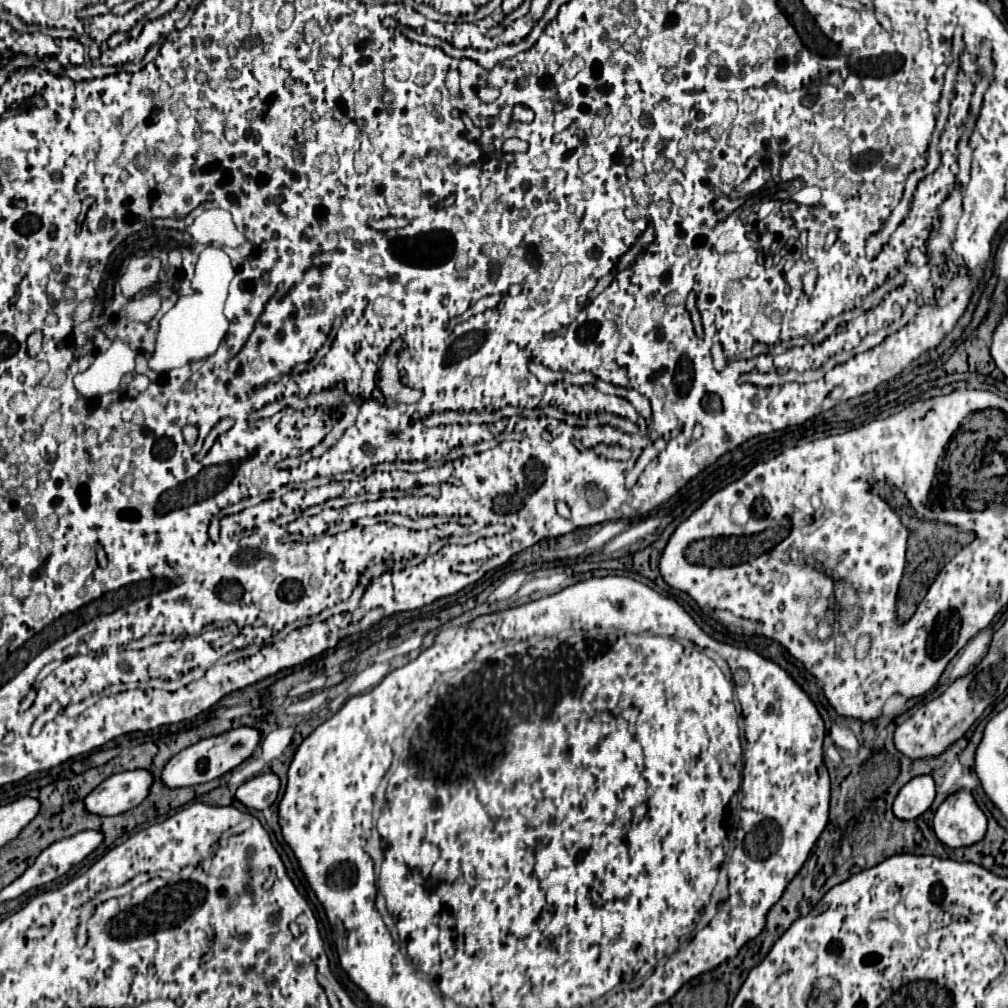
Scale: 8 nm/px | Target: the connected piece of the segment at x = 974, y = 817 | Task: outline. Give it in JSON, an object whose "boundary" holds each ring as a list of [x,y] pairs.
{"boundary":[[[969,790],[951,794],[935,812],[933,832],[949,848],[971,846],[983,840],[987,818],[975,804]]]}

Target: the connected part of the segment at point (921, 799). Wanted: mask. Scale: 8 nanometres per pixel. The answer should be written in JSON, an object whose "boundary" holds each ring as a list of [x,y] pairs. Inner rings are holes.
{"boundary":[[[917,776],[909,780],[897,794],[893,802],[893,814],[899,820],[915,820],[919,818],[935,798],[935,782],[931,776]]]}

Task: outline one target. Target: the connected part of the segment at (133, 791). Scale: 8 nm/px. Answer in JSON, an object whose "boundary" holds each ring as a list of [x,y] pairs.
{"boundary":[[[147,770],[119,772],[101,782],[91,794],[85,796],[83,804],[89,814],[97,816],[117,816],[123,814],[147,796],[151,786],[151,774]]]}

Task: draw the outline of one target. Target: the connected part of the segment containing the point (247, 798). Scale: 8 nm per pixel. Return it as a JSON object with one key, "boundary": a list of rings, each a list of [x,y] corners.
{"boundary":[[[259,774],[239,786],[235,798],[247,808],[265,810],[269,808],[279,794],[279,778],[275,774]]]}

